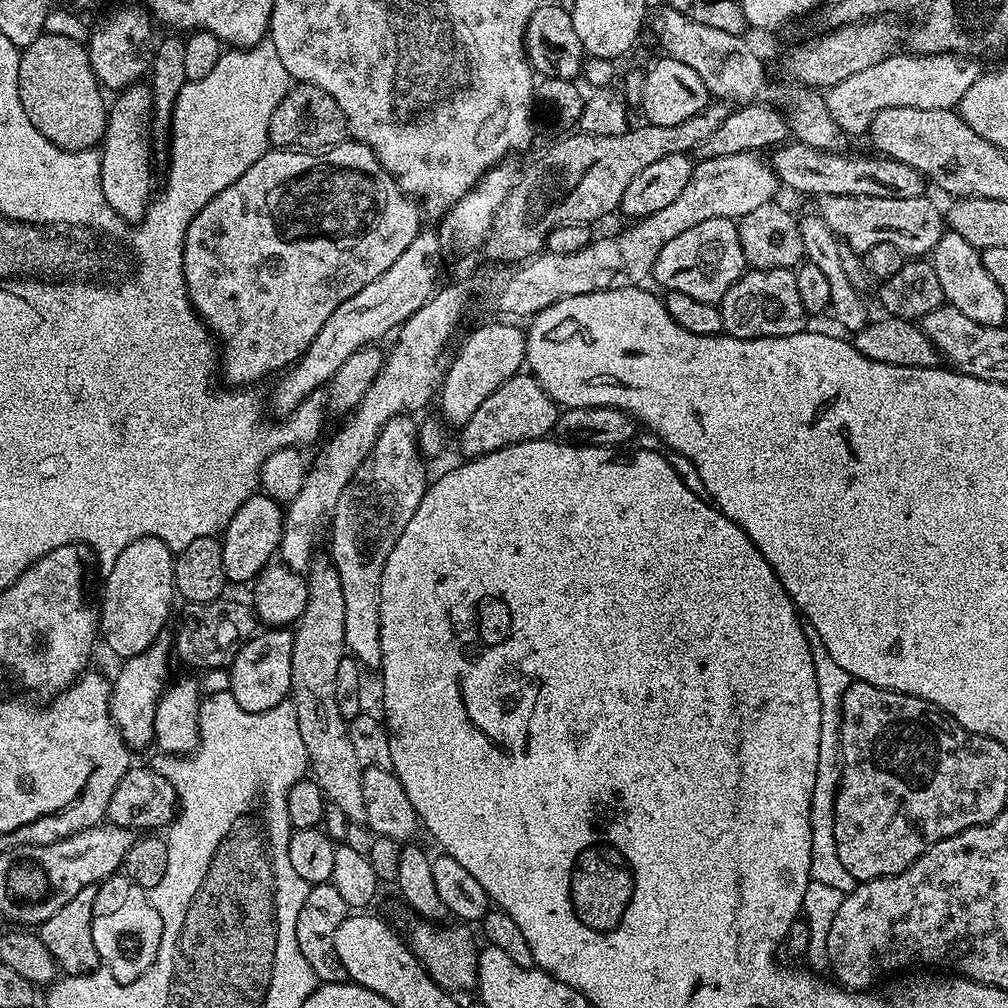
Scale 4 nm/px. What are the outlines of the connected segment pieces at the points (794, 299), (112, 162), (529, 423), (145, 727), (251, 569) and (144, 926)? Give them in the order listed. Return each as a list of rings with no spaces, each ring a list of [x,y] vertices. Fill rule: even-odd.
[[[748,268],[743,276],[726,290],[718,305],[722,314],[724,332],[734,338],[762,338],[789,336],[805,331],[809,323],[808,311],[802,306],[798,282],[791,268]]]
[[[141,82],[132,84],[129,88],[119,89],[116,101],[111,101],[108,109],[108,125],[104,131],[104,139],[102,147],[99,149],[100,153],[100,181],[102,182],[102,194],[106,194],[106,202],[110,202],[110,210],[114,210],[114,214],[118,214],[118,218],[122,218],[127,224],[137,225],[140,219],[148,213],[148,206],[154,196],[154,188],[152,192],[152,168],[154,169],[153,153],[152,153],[152,140],[151,140],[151,122],[152,122],[152,96],[151,90],[147,83]]]
[[[517,374],[510,377],[478,410],[470,417],[463,428],[459,429],[460,452],[464,460],[477,460],[499,448],[505,448],[527,440],[542,440],[553,435],[561,409],[556,401],[546,394],[546,390],[531,374]]]
[[[161,634],[149,648],[142,650],[142,654],[129,656],[117,674],[116,680],[111,681],[112,697],[110,698],[110,714],[119,728],[122,738],[129,749],[144,748],[153,743],[155,734],[155,710],[157,700],[163,695],[168,678],[168,656],[173,655],[174,644],[167,635]]]
[[[254,494],[246,502],[242,502],[242,506],[238,506],[234,518],[230,518],[230,522],[224,527],[220,540],[225,581],[232,583],[233,580],[236,584],[247,585],[255,581],[263,568],[268,567],[280,551],[284,514],[285,509],[281,505],[263,494]]]
[[[136,884],[133,888],[126,888],[126,898],[114,912],[92,915],[92,929],[94,946],[100,955],[103,971],[110,973],[119,984],[129,984],[142,978],[142,974],[154,966],[154,958],[158,958],[162,942],[164,920],[158,914],[158,910],[154,910],[149,893]],[[120,934],[124,934],[124,938],[118,950]]]

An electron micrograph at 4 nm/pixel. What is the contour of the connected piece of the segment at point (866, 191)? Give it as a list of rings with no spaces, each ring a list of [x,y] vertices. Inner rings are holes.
[[[785,142],[771,153],[770,163],[781,185],[796,192],[809,192],[815,198],[826,196],[881,196],[882,198],[914,198],[925,195],[925,177],[914,166],[889,156],[843,156],[840,150],[811,148],[799,142]]]

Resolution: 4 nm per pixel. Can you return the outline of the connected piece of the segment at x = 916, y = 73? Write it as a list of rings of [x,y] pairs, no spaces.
[[[951,52],[900,55],[890,55],[882,62],[878,62],[878,66],[869,66],[867,70],[861,70],[859,74],[838,82],[838,86],[827,89],[824,101],[845,137],[860,136],[863,132],[865,135],[871,129],[872,119],[882,110],[890,110],[894,106],[914,106],[914,110],[955,109],[960,103],[962,94],[966,94],[966,90],[970,90],[970,86],[974,86],[974,82],[982,74],[982,68],[976,65],[979,63],[975,59],[967,56],[954,56]]]

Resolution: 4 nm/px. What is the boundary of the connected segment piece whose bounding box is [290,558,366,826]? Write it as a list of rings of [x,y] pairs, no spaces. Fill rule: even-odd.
[[[313,559],[306,572],[308,582],[308,601],[306,610],[302,610],[299,620],[292,632],[292,665],[290,666],[290,703],[298,718],[298,734],[306,742],[306,754],[310,765],[311,779],[324,791],[324,799],[335,811],[346,814],[349,825],[364,824],[366,802],[362,799],[362,774],[365,767],[360,763],[354,750],[352,730],[349,721],[344,719],[342,710],[338,710],[338,662],[346,655],[344,639],[346,638],[346,601],[342,596],[342,582],[338,570],[330,566],[327,559]]]

